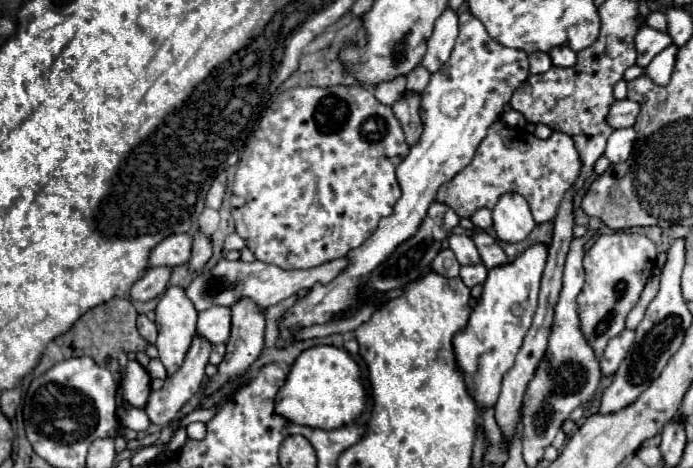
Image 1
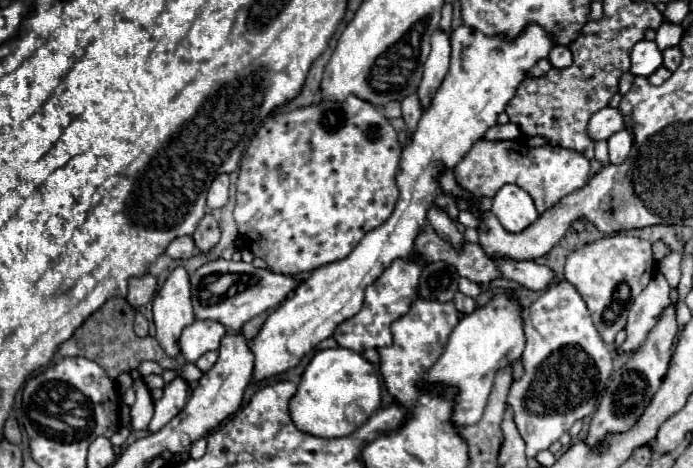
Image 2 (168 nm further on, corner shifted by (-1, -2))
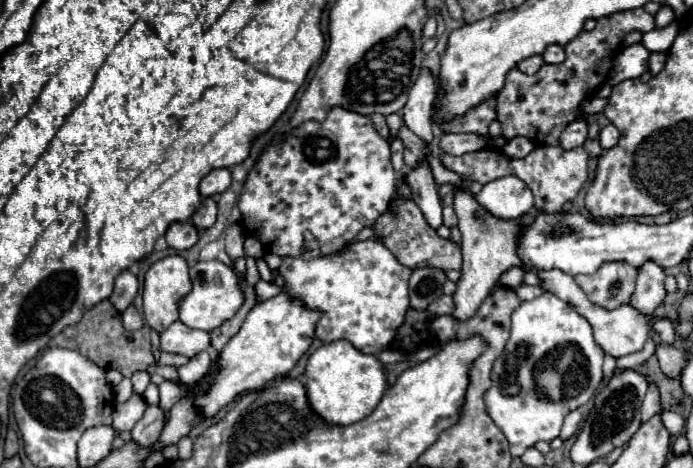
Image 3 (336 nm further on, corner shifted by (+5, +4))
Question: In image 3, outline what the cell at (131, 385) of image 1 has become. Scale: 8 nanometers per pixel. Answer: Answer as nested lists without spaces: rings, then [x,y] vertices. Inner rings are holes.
[[[132,394],[132,398],[124,404],[116,404],[114,408],[114,428],[116,430],[132,430],[134,424],[144,416],[146,402],[142,396]]]

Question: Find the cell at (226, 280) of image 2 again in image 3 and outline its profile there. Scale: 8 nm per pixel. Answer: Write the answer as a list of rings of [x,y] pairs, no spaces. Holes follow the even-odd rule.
[[[218,260],[194,264],[190,268],[190,278],[192,278],[192,290],[178,304],[178,316],[180,316],[178,320],[190,328],[210,332],[218,328],[224,320],[230,320],[244,302],[244,296],[238,288],[238,278],[242,276],[234,268],[228,268]]]

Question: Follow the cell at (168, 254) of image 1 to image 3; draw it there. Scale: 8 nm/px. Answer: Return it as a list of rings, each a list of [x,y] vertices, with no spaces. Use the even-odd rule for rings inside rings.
[[[176,222],[168,228],[166,240],[174,250],[186,250],[198,242],[198,230],[192,222]]]

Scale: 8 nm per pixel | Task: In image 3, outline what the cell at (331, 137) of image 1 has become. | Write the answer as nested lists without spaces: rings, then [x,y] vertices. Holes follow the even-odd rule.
[[[332,108],[322,124],[304,122],[286,140],[278,138],[274,146],[262,152],[246,178],[242,196],[238,200],[238,210],[244,232],[256,238],[260,234],[260,242],[264,244],[266,252],[274,252],[282,258],[300,256],[304,234],[312,232],[322,254],[332,254],[352,242],[362,228],[372,226],[376,218],[388,210],[394,194],[396,174],[390,164],[390,144],[378,136],[368,116],[360,116],[344,108]]]

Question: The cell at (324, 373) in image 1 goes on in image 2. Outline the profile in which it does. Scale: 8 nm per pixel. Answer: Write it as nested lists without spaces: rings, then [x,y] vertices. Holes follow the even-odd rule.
[[[338,346],[316,352],[290,400],[294,424],[302,432],[322,438],[340,438],[358,430],[380,406],[380,382],[370,372],[374,372],[374,366],[354,350]]]

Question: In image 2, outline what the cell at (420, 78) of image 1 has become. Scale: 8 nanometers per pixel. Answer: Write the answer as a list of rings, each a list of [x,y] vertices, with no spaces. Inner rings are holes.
[[[408,94],[402,100],[402,118],[406,120],[406,126],[408,126],[408,138],[414,132],[420,116],[422,116],[422,104],[418,102],[418,96],[416,94]]]

